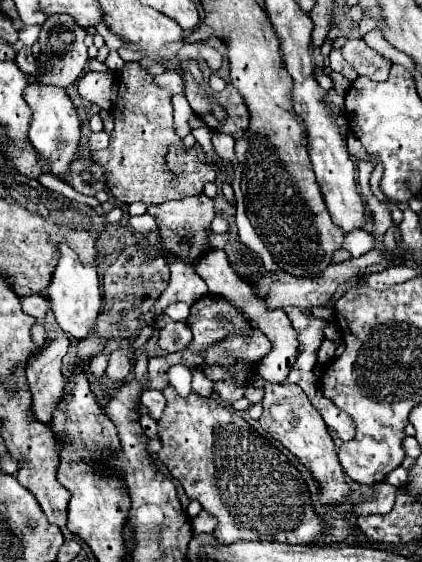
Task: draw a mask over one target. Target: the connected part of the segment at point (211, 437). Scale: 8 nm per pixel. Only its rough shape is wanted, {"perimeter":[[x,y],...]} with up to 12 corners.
{"perimeter":[[163,389],[157,455],[219,543],[329,529],[239,411]]}

